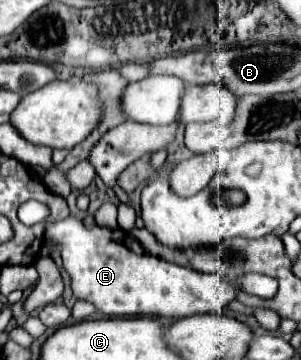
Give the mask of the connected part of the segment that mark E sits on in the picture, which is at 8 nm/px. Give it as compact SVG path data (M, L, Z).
M69 216L67 220L49 222L45 226L45 238L51 242L51 250L59 250L63 258L63 266L71 276L73 296L79 300L89 300L96 307L98 317L115 316L155 316L163 320L177 320L193 314L219 314L223 306L235 300L237 290L245 290L247 294L255 294L261 298L270 299L277 294L277 280L263 274L243 274L237 282L229 284L215 274L199 274L195 270L187 270L163 258L147 254L139 242L124 230L109 228L85 228L79 218Z

